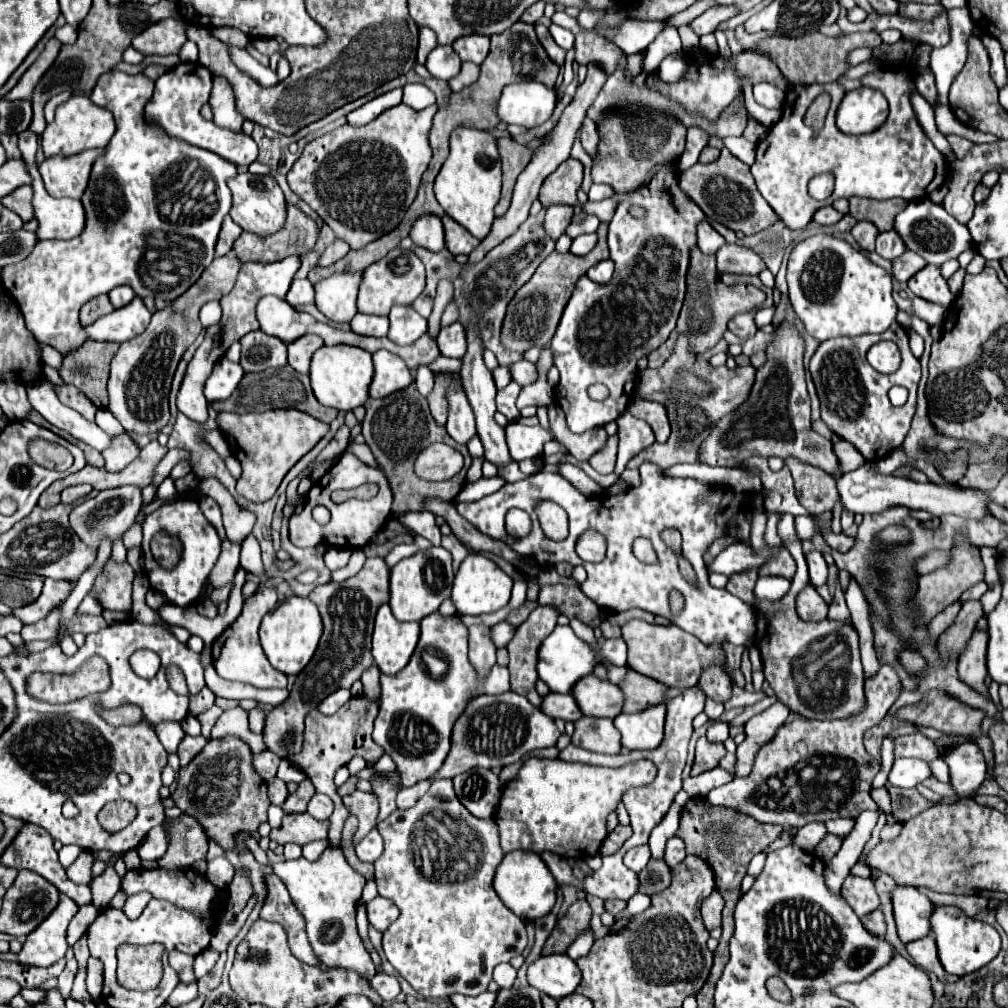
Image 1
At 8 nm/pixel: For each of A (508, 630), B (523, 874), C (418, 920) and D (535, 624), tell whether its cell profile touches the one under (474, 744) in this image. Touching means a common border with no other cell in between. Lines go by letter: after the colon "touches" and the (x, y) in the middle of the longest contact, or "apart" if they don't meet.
A: apart
B: apart
C: touches (443, 776)
D: touches (525, 697)

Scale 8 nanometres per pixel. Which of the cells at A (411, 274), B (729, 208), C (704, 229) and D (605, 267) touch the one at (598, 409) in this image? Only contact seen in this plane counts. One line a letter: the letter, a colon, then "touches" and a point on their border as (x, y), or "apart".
A: apart
B: touches (689, 197)
C: touches (695, 230)
D: touches (596, 281)

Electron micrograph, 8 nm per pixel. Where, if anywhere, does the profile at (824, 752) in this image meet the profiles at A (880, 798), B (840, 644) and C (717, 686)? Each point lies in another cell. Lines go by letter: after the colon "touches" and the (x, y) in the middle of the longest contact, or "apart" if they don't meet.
A: touches (873, 799)
B: touches (842, 717)
C: apart

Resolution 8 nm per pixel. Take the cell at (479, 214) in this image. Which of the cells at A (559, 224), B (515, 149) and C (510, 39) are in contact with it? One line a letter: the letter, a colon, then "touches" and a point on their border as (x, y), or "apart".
A: apart
B: touches (501, 174)
C: touches (446, 159)

